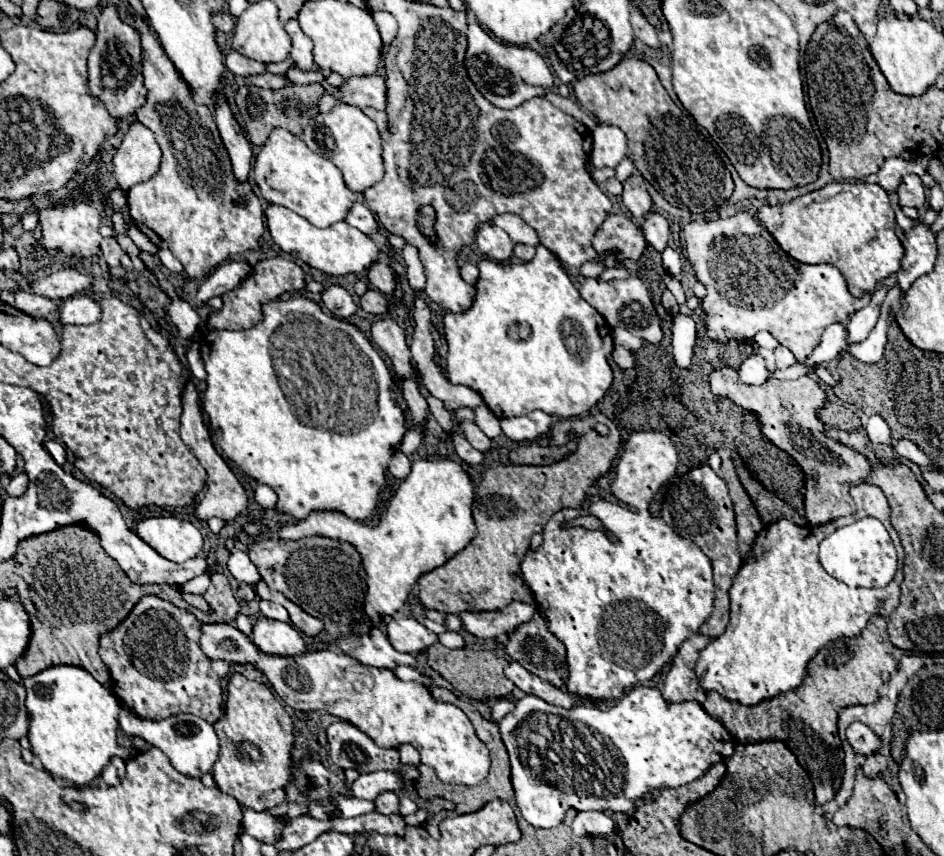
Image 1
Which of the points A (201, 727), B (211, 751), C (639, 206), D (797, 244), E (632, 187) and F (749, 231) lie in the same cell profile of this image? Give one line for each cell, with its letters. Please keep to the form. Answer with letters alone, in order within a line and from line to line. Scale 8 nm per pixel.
A B
C E
D
F

